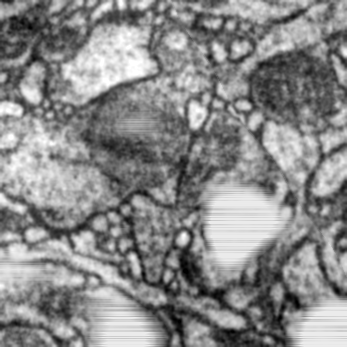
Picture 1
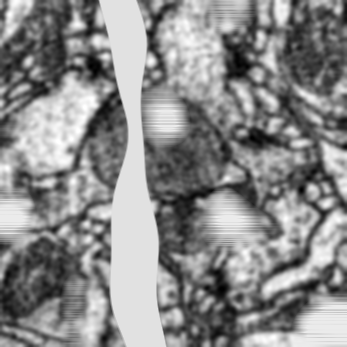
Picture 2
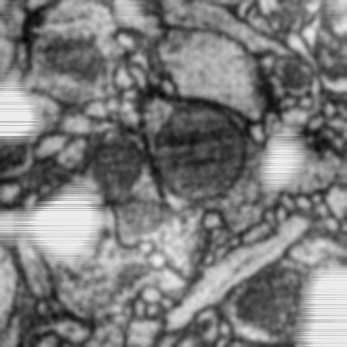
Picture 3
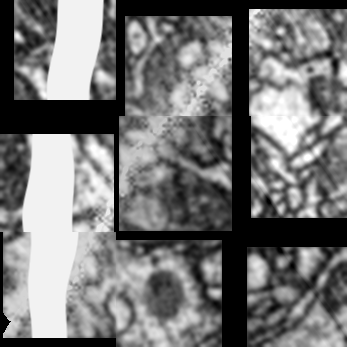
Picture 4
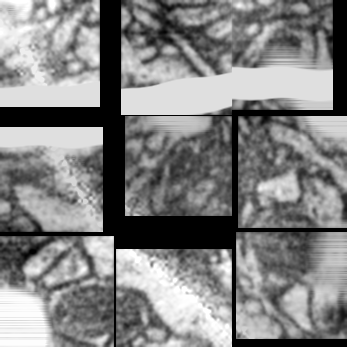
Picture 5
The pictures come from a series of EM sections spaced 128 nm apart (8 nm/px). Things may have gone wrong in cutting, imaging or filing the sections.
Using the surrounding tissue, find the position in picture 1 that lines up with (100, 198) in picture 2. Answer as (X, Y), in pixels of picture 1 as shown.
(189, 100)

